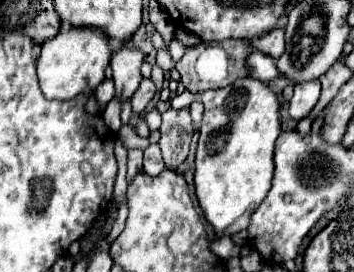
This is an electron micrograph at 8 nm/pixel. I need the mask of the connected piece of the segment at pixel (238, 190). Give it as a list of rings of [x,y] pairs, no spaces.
[[[236,79],[230,87],[204,91],[196,95],[204,103],[202,119],[202,191],[196,191],[200,207],[206,219],[214,225],[218,235],[234,235],[246,229],[250,211],[254,211],[270,191],[274,173],[274,143],[282,133],[280,125],[280,101],[278,95],[258,79]]]

